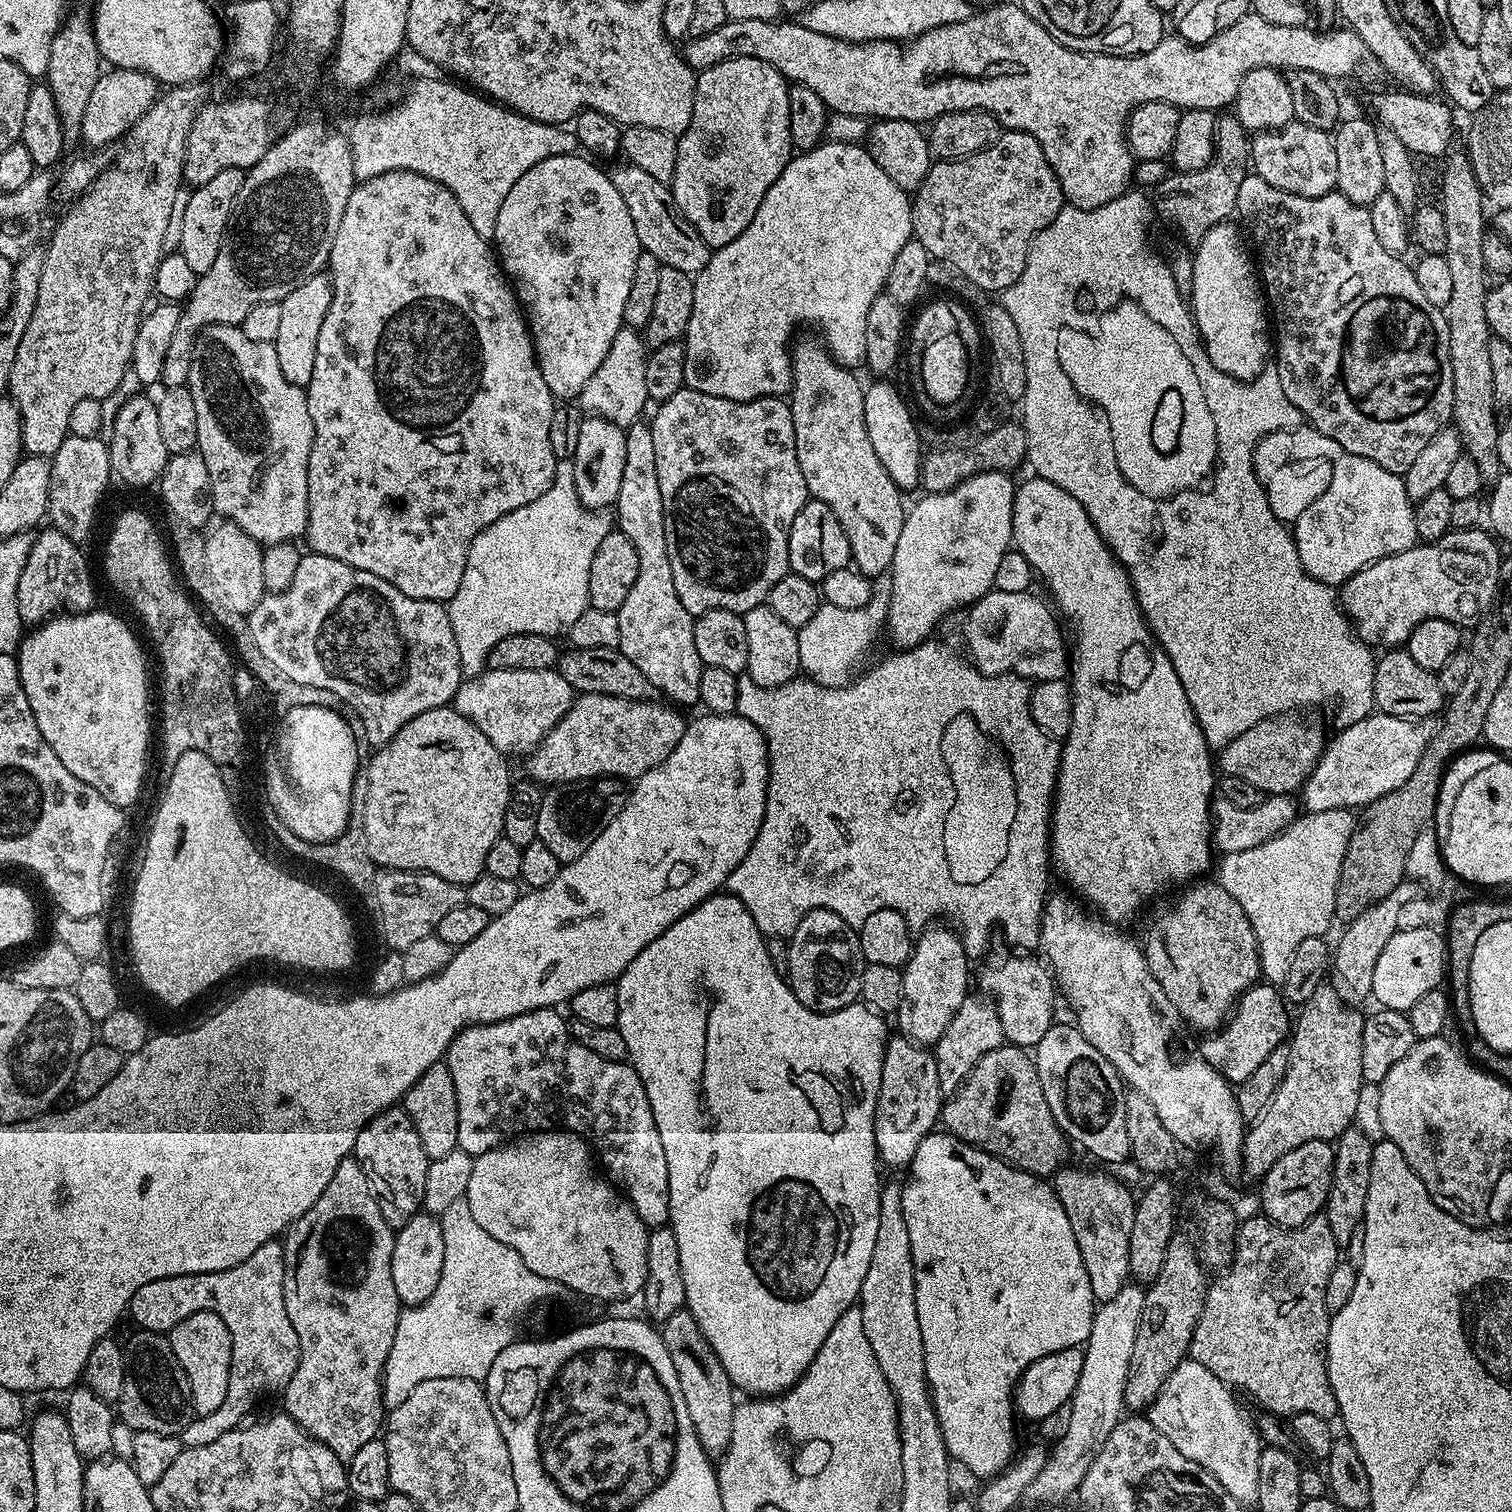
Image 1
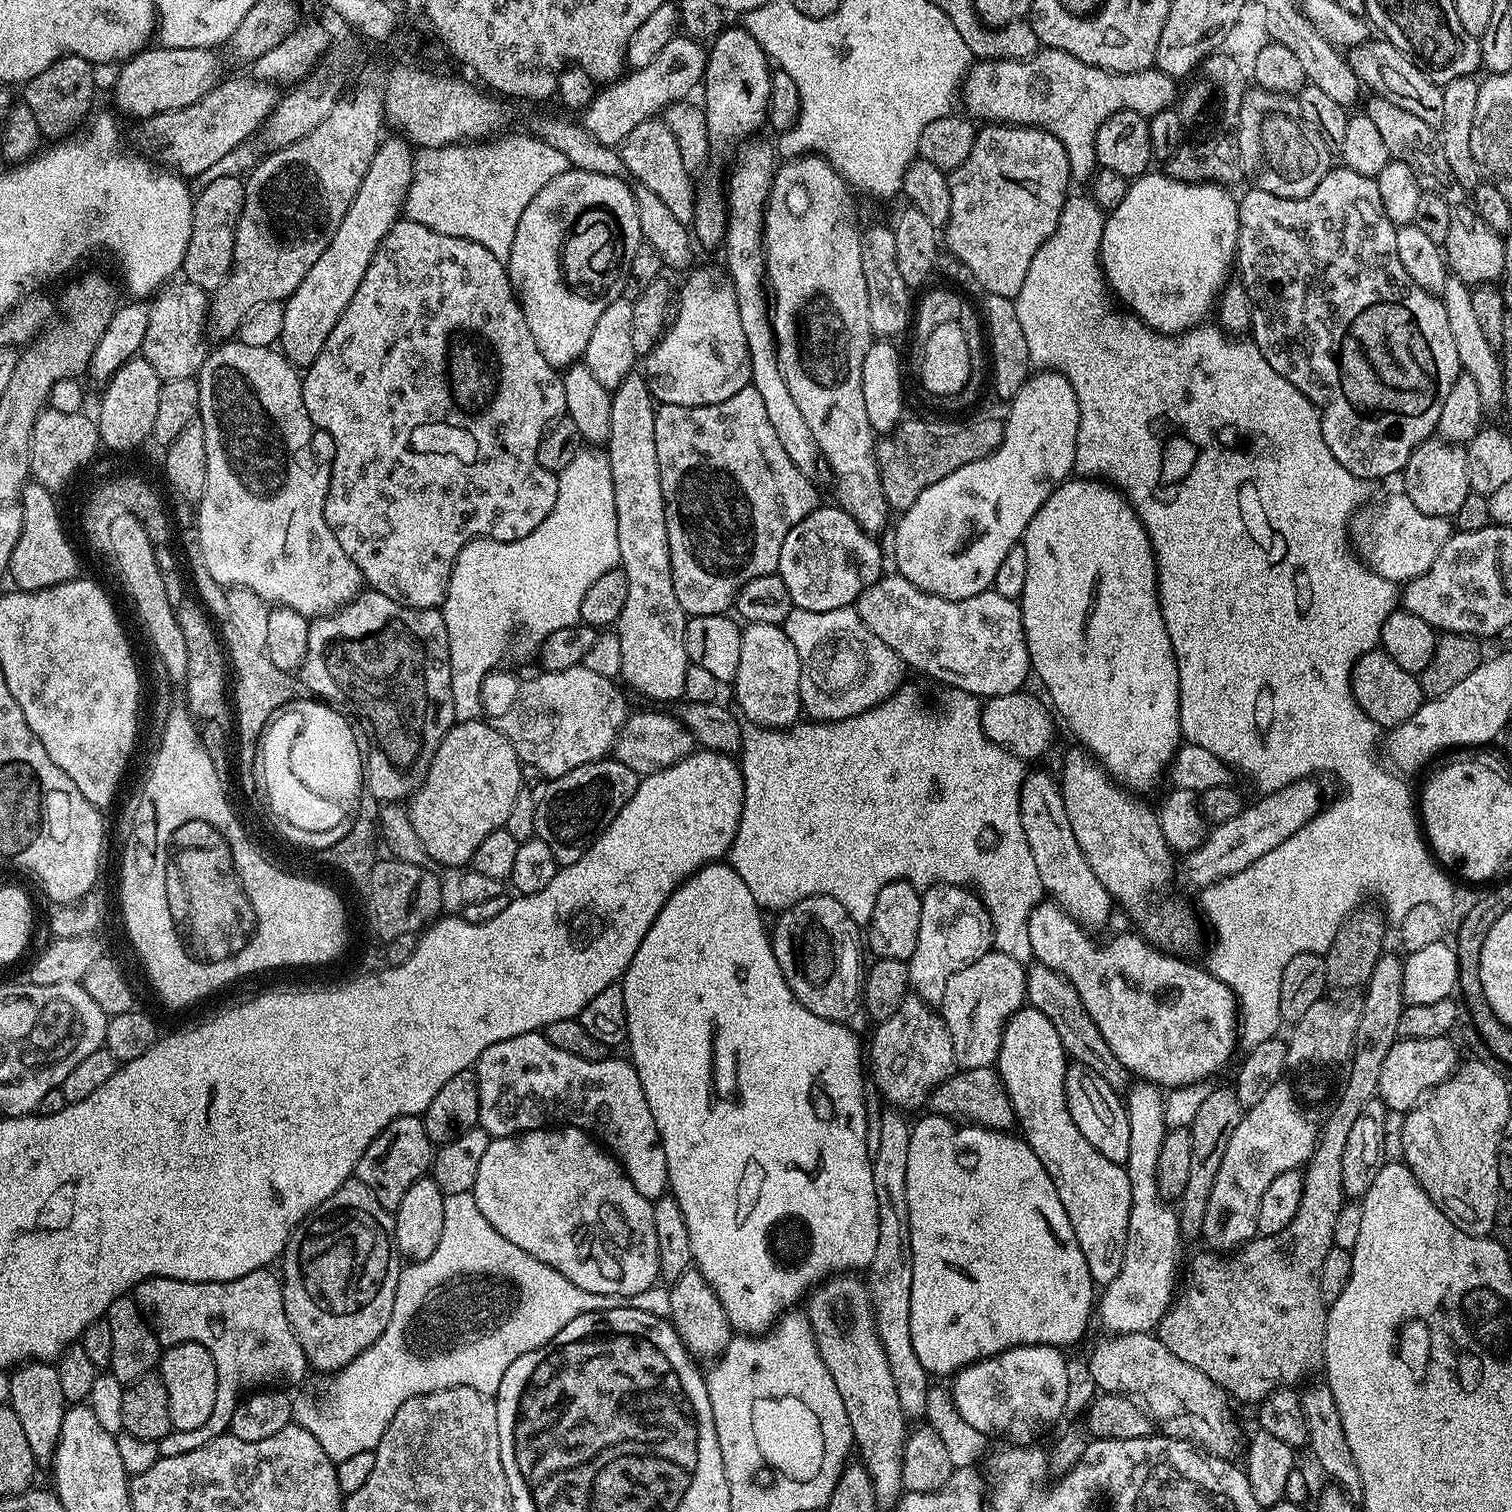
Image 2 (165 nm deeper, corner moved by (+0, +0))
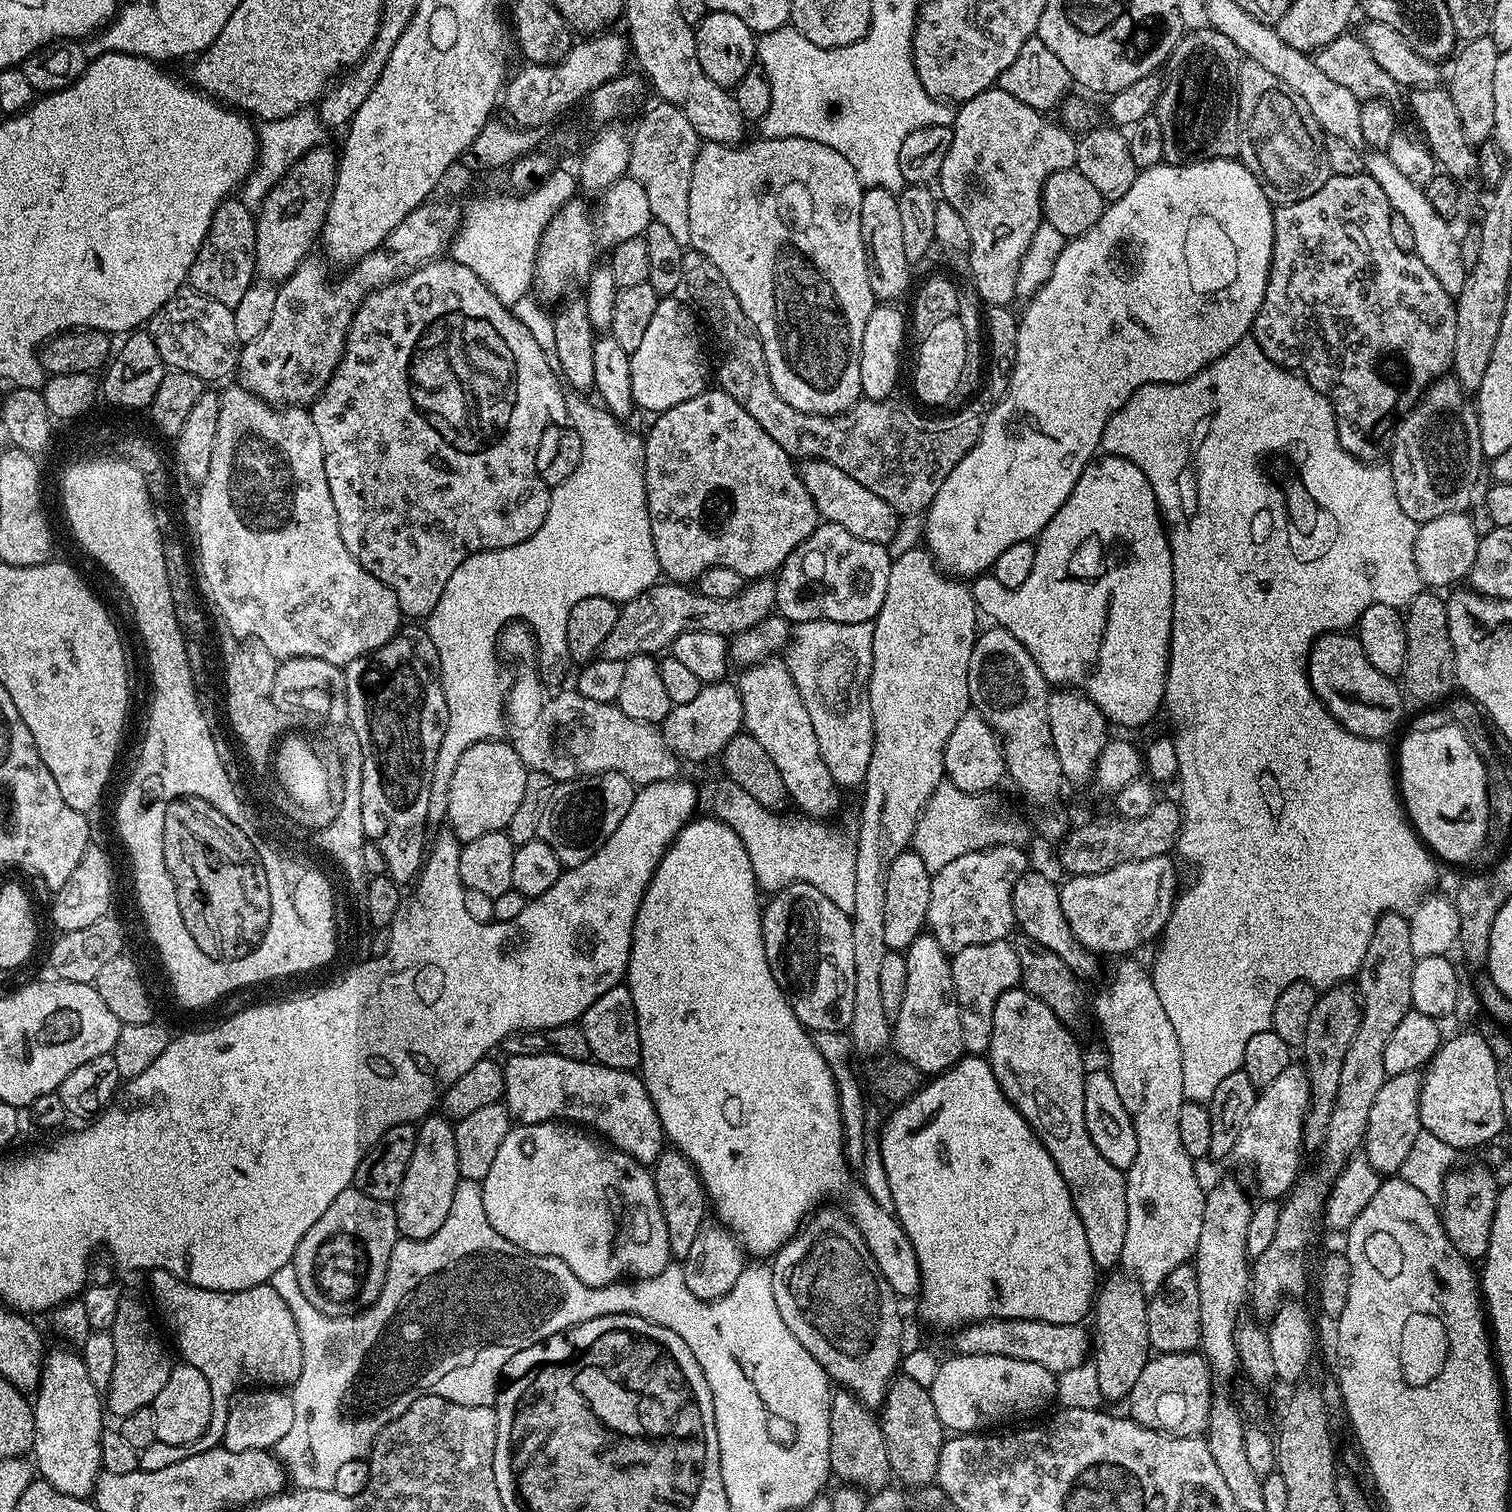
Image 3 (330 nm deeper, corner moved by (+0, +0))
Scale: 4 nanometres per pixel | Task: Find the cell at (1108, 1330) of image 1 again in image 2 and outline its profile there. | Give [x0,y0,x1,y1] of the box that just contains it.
[1098,1082,1182,1334]

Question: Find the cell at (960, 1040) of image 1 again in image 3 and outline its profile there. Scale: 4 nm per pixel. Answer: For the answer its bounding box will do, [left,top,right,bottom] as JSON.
[951,940,1021,1054]

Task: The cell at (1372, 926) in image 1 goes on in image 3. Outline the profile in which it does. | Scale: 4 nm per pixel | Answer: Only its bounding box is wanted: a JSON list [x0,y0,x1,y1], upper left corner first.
[1232,1063,1312,1198]

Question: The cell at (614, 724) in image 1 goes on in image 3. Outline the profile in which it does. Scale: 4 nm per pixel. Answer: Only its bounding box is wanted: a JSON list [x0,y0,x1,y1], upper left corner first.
[662,683,744,761]

